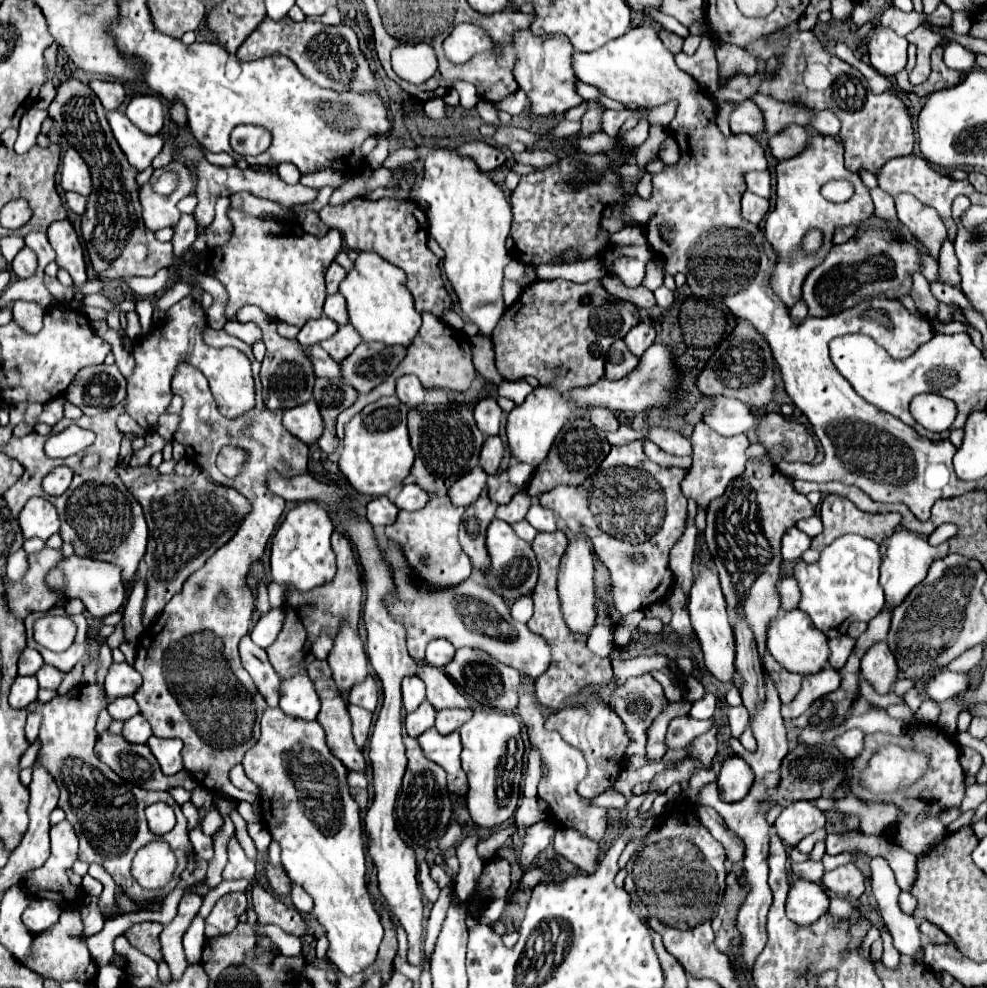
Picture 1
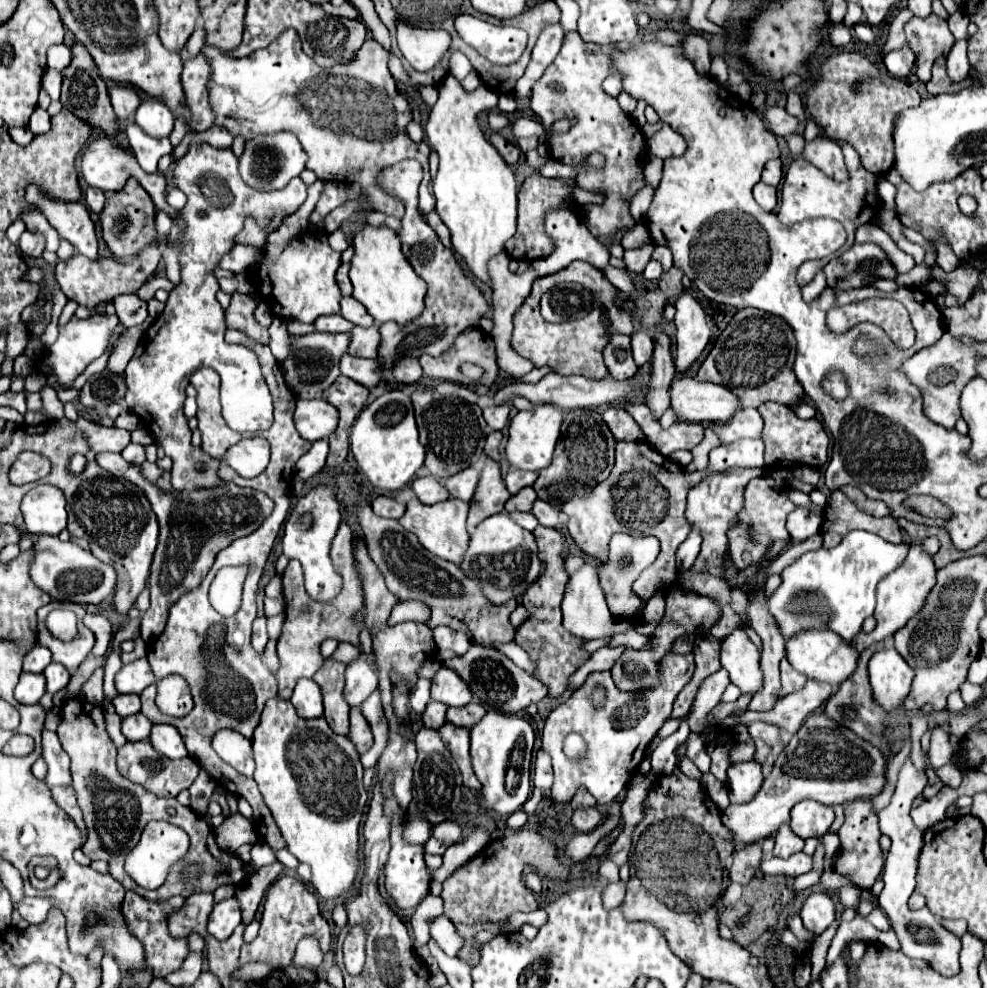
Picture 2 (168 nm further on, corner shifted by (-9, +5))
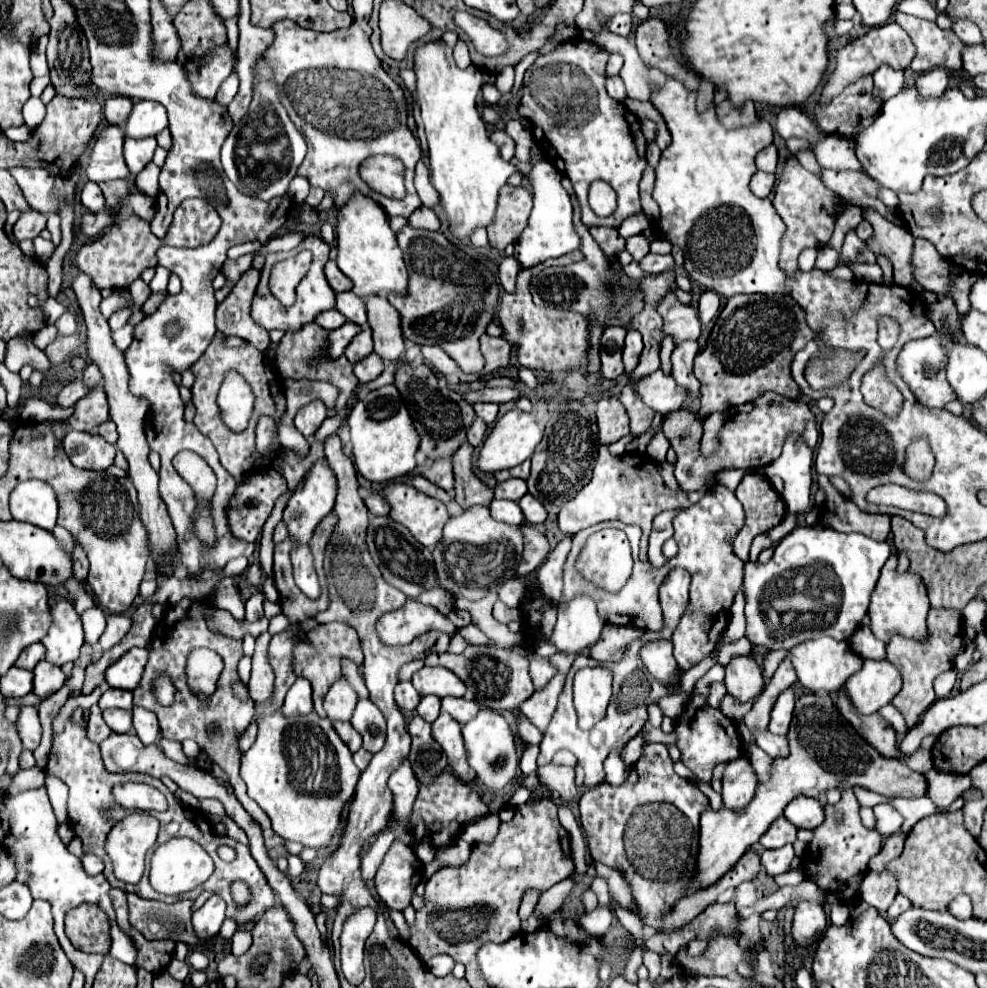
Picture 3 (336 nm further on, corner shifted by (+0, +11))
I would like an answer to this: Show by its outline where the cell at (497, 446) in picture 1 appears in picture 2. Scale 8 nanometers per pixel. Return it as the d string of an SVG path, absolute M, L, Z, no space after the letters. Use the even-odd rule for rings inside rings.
M493 431L489 433L487 441L485 441L485 453L491 457L491 459L499 459L499 443L501 443L501 431Z

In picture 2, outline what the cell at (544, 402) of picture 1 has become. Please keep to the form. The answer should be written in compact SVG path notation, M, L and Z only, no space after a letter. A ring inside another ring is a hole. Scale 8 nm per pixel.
M535 405L531 411L519 411L509 425L509 439L505 445L505 457L511 467L523 471L539 471L551 463L555 443L559 439L559 427L563 421L563 411L549 405Z

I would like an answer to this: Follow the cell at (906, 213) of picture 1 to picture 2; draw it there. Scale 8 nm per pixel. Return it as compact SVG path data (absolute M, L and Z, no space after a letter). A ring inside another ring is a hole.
M937 241L935 245L937 245L937 265L941 269L945 269L945 271L953 271L957 267L957 263L959 263L959 259L955 257L955 253L949 249L947 243L939 243Z

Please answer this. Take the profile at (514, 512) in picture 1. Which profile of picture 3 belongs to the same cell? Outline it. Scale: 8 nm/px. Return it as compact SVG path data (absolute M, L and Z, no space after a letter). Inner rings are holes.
M508 479L504 483L498 483L494 487L494 497L496 499L508 499L508 501L518 501L528 493L526 481L522 479Z

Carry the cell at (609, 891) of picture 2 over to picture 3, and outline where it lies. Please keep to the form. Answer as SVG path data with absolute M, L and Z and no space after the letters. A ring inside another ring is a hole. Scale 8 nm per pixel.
M598 903L592 911L588 911L588 913L584 913L584 915L580 917L580 923L582 923L582 927L588 929L592 935L602 937L602 935L608 933L608 927L610 927L610 923L612 923L612 911L610 911L610 907Z

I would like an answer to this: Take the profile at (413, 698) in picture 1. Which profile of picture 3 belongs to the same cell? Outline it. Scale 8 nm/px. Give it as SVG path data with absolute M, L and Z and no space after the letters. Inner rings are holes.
M404 681L404 683L398 683L396 685L396 691L394 691L394 699L398 703L400 709L404 711L414 711L420 703L420 695L418 691L412 687L410 681Z

